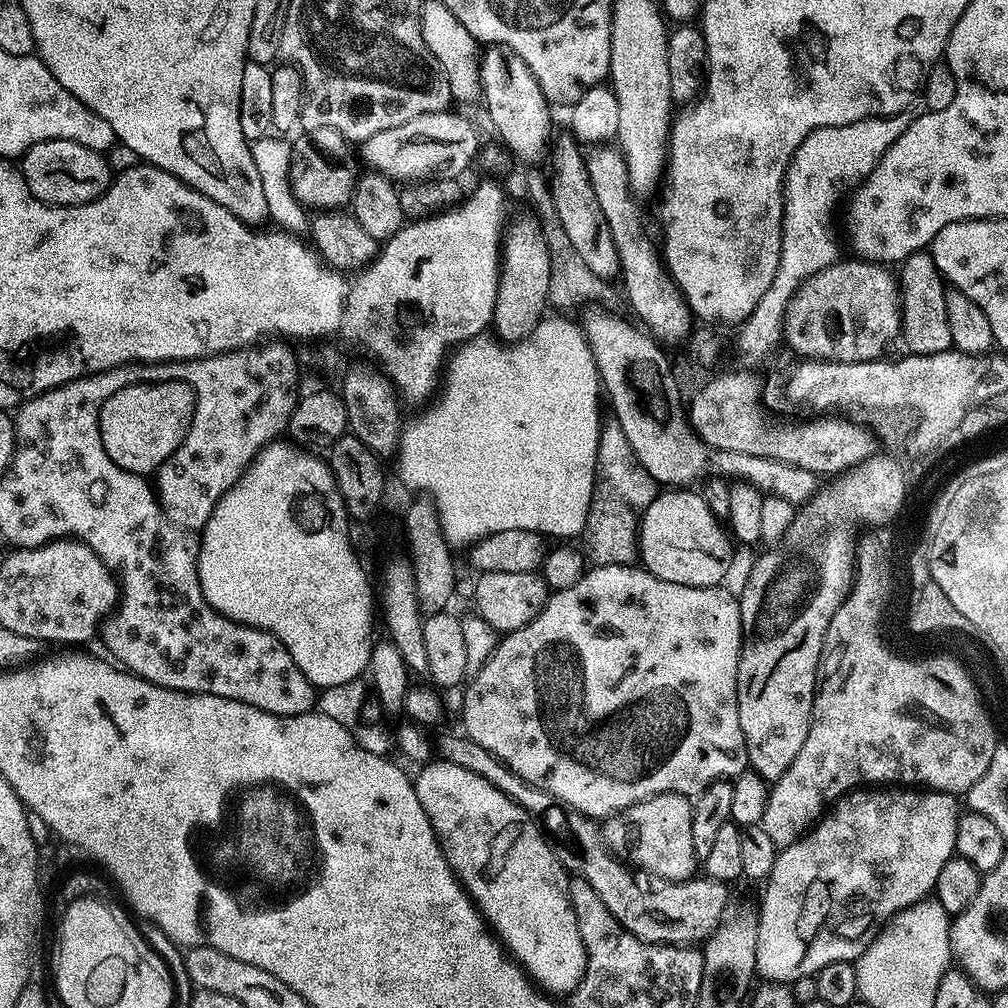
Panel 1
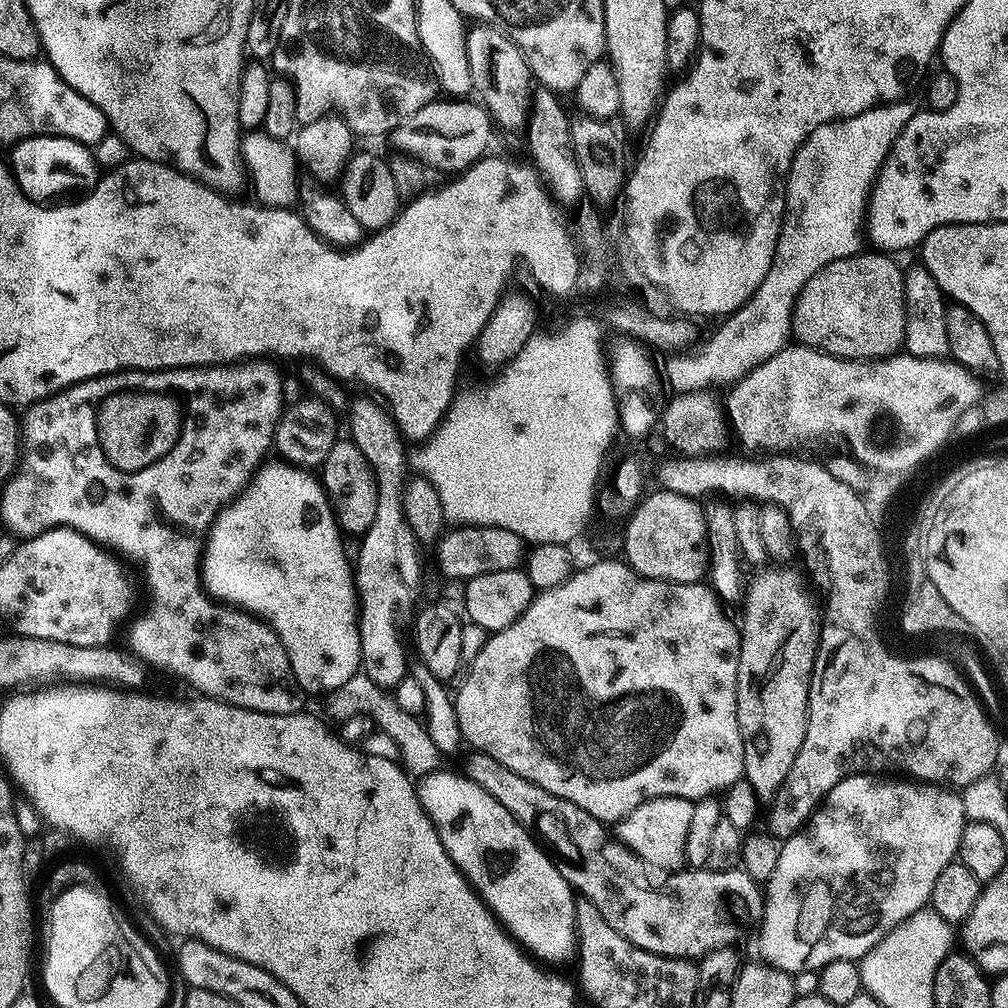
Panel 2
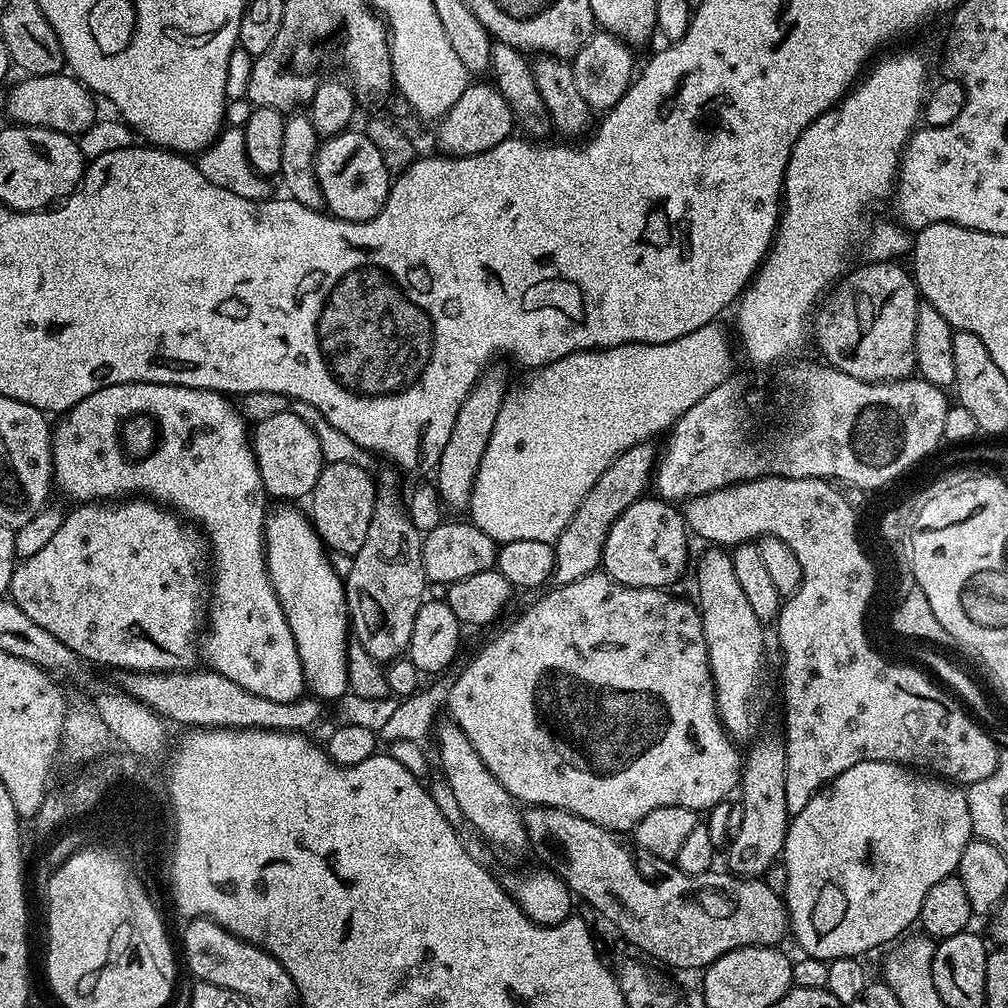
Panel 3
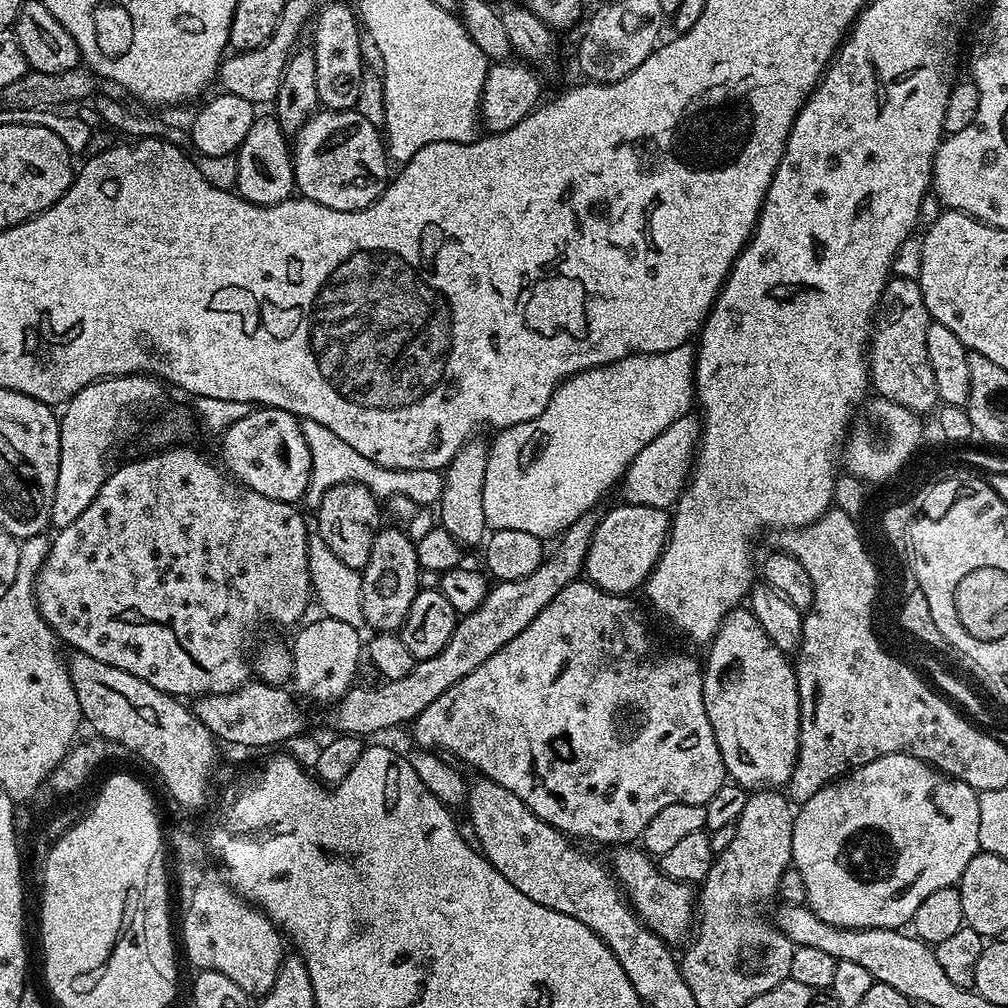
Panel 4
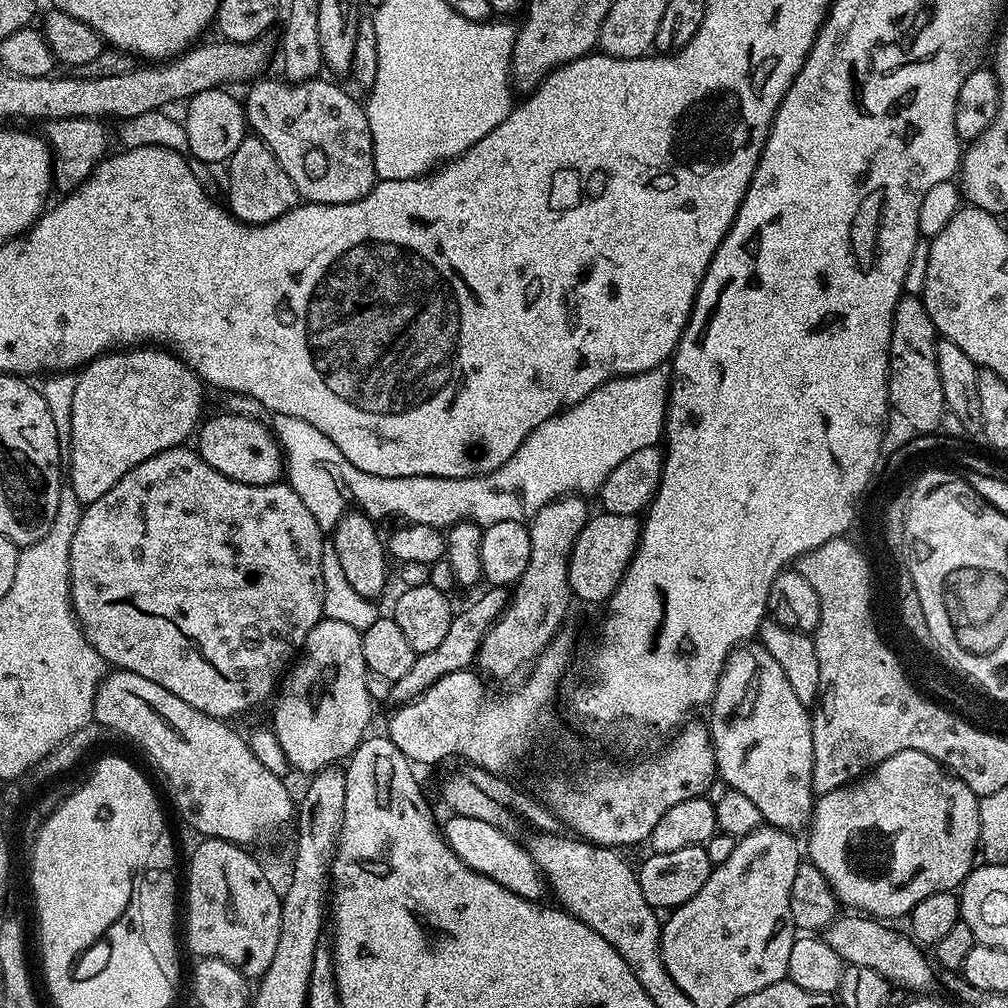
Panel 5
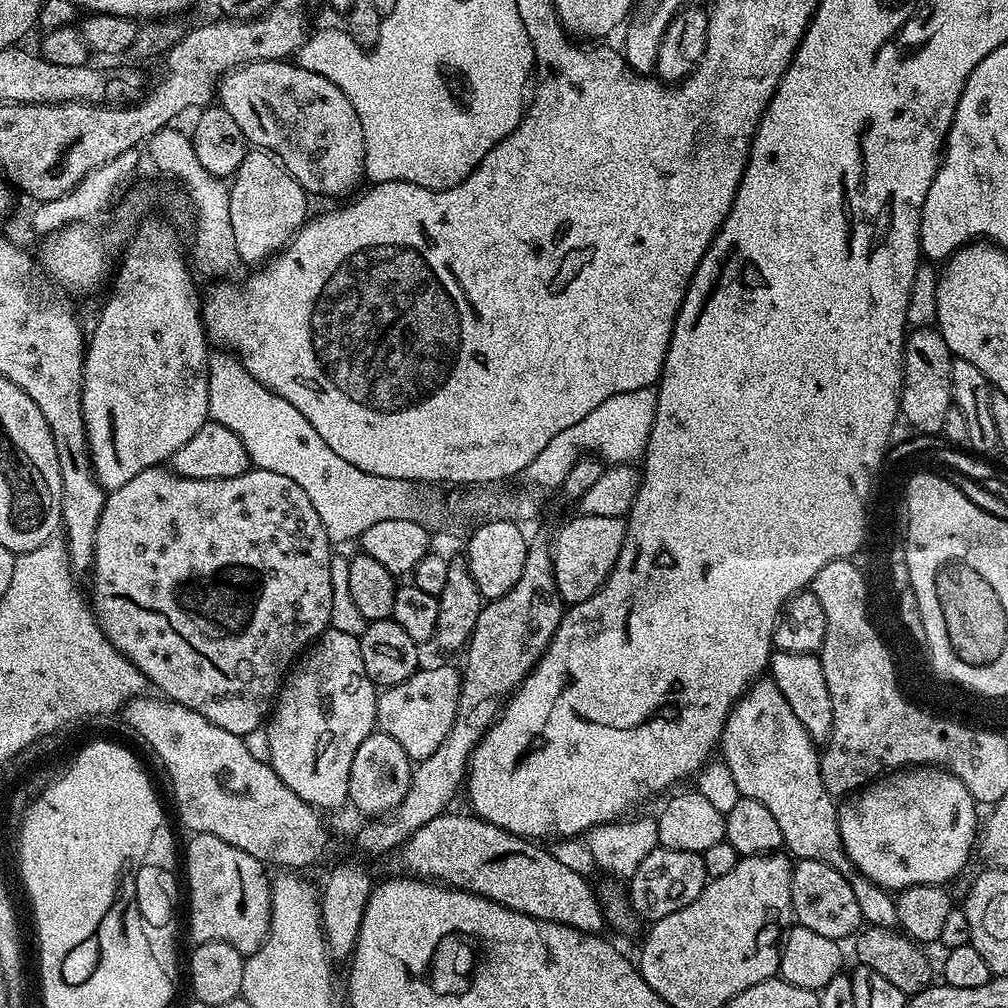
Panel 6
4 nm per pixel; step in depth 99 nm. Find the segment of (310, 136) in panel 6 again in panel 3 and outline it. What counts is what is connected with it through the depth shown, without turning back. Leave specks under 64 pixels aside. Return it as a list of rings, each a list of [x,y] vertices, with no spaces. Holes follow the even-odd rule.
[[[345,130],[329,136],[316,150],[316,177],[324,195],[324,208],[338,220],[369,220],[388,200],[390,175],[382,155],[364,130]]]

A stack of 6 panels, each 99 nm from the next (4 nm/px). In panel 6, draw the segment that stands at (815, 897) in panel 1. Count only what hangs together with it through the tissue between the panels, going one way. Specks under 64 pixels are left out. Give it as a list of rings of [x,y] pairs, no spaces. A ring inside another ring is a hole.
[[[909,766],[903,770],[897,770],[867,785],[863,791],[853,795],[851,799],[844,803],[839,805],[836,817],[836,821],[840,827],[840,837],[842,838],[844,853],[850,858],[850,862],[855,864],[856,869],[863,876],[870,878],[870,882],[874,882],[882,888],[899,890],[901,888],[909,888],[910,886],[922,886],[923,884],[947,885],[949,883],[947,880],[954,879],[967,866],[968,859],[974,856],[974,845],[978,840],[978,816],[976,820],[976,811],[978,811],[977,802],[970,794],[970,790],[966,790],[966,786],[962,786],[962,782],[958,782],[958,778],[954,778],[954,774],[950,774],[943,768],[935,766]]]

